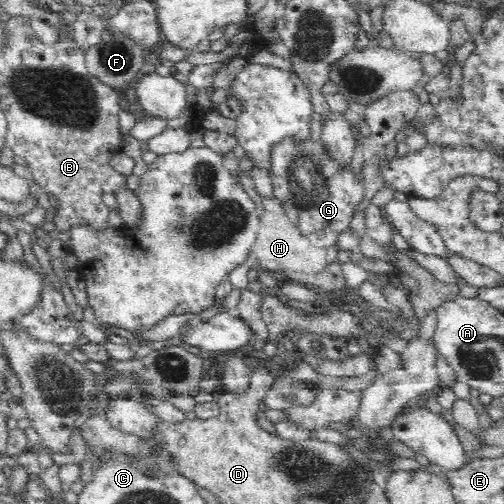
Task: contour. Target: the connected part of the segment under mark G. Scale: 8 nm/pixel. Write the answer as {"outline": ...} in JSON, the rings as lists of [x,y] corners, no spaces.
{"outline":[[[284,140],[272,150],[272,185],[274,198],[284,201],[282,208],[304,236],[316,248],[334,246],[338,236],[348,230],[355,207],[363,199],[363,184],[360,173],[354,175],[351,167],[341,168],[327,156],[320,140],[306,140],[296,144]]]}

